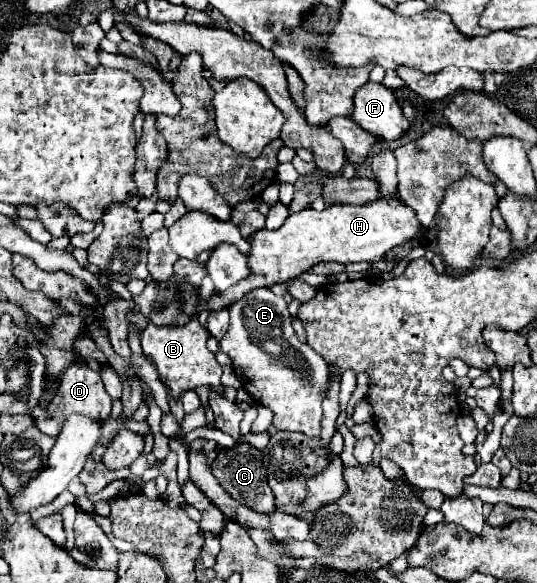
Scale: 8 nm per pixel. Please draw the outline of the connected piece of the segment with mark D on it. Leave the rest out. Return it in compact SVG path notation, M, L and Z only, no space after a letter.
M75 361L73 365L67 367L67 371L59 379L59 389L55 391L55 397L47 405L49 415L65 415L69 417L71 413L83 413L89 417L97 419L107 419L111 413L111 399L109 393L105 391L105 385L101 383L99 371L91 369L85 361Z

